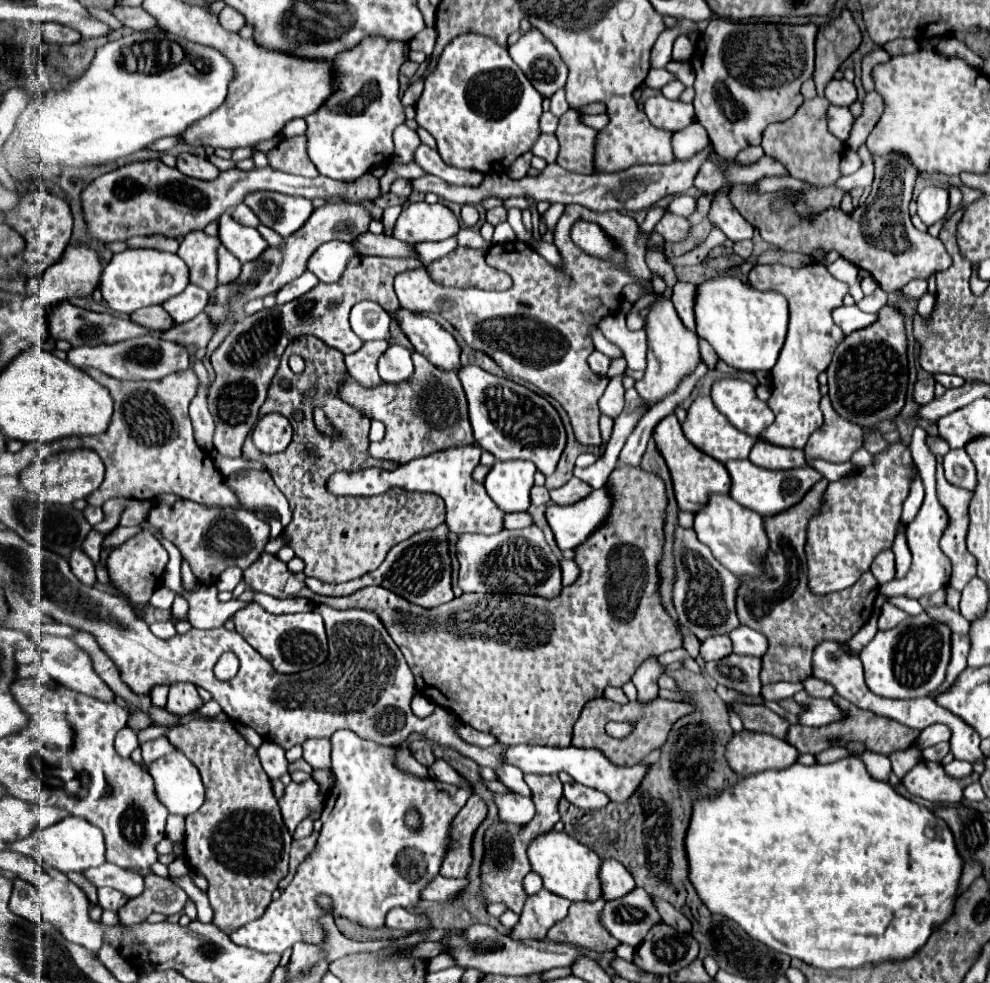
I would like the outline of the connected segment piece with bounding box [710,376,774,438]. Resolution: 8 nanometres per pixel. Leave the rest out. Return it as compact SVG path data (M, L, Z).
M726 376L716 380L712 384L710 396L726 420L750 436L758 438L766 424L772 424L774 420L768 404L758 400L754 386L750 382L742 382L740 378Z

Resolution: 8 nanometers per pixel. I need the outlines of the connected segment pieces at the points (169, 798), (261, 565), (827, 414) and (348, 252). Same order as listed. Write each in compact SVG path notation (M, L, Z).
M174 750L168 756L152 762L148 766L156 782L156 794L170 814L188 816L196 812L204 802L204 786L198 768L184 756L184 752Z
M264 552L260 560L244 570L244 580L256 592L264 592L274 598L286 598L286 564L280 562L276 556Z
M822 396L820 408L824 412L824 428L808 438L804 446L806 460L822 458L826 462L848 462L856 450L864 448L870 430L838 416L828 396Z
M332 240L328 244L322 244L312 254L312 260L308 262L308 270L314 272L320 278L320 282L332 284L342 278L348 266L348 260L354 256L358 256L358 250L354 244Z

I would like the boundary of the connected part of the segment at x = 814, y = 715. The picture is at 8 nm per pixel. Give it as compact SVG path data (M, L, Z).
M800 690L794 694L794 700L806 706L806 712L800 714L800 724L804 726L826 726L826 724L848 718L846 710L842 710L832 698L818 700L808 696L804 690Z

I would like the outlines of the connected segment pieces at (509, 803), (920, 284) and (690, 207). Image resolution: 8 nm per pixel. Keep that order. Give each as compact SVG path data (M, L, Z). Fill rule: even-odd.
M496 794L500 820L516 826L526 826L534 818L534 802L520 794Z
M918 278L918 280L912 280L912 282L906 284L904 294L906 294L906 296L912 296L912 298L920 298L926 290L928 290L928 282L922 280L922 278Z
M676 196L668 206L668 212L678 216L688 216L694 212L694 208L696 208L696 200L692 196Z

